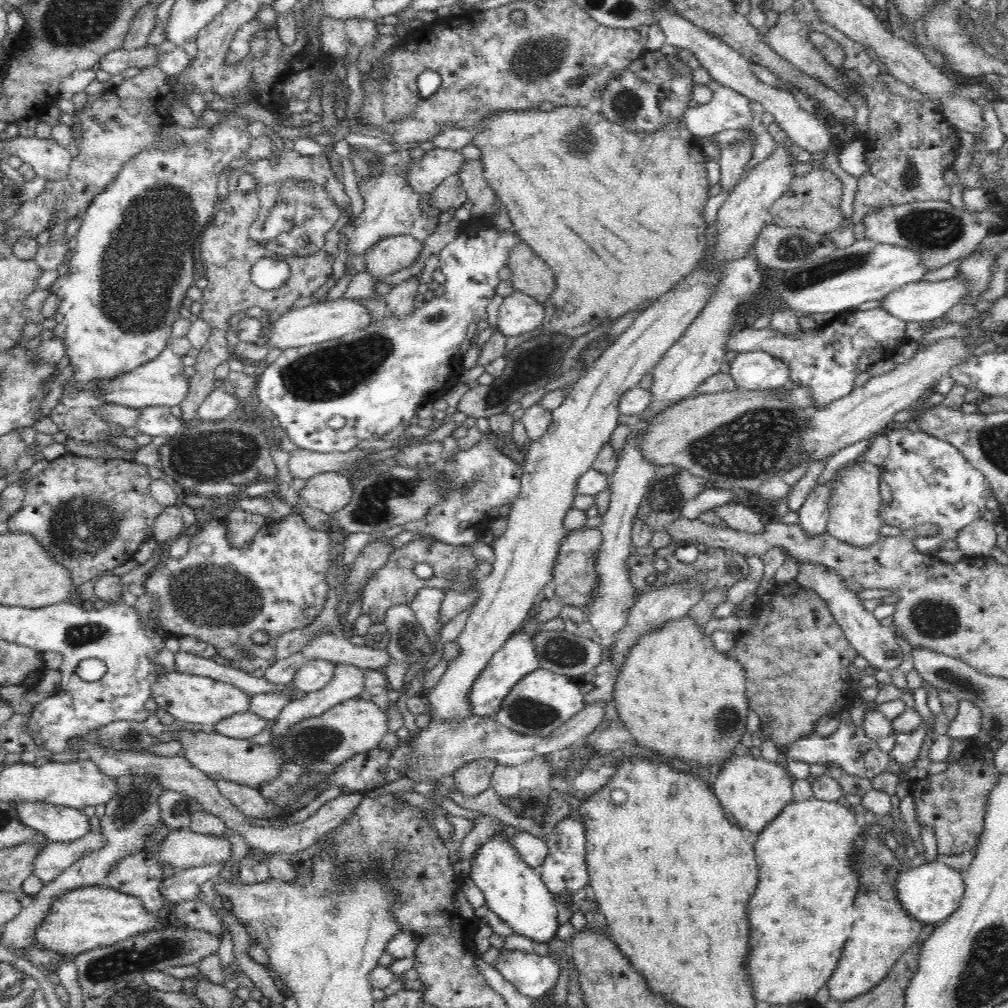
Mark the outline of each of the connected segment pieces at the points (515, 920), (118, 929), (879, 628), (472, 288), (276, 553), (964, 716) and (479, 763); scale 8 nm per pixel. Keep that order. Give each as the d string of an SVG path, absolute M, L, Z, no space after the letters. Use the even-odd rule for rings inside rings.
M498 831L475 850L469 878L484 893L485 902L492 912L506 921L515 934L525 935L532 940L547 943L556 936L558 909L560 905L546 888L538 870L522 860L512 841L504 839Z
M106 885L82 886L62 894L40 922L34 944L44 950L74 957L86 951L112 946L158 926L156 913L146 910L140 898L123 894Z
M798 561L799 571L795 580L801 584L804 589L810 589L820 595L822 600L826 601L827 608L830 609L834 621L842 627L844 637L848 639L850 645L856 649L859 656L864 657L870 663L870 671L884 670L890 671L901 666L907 658L901 651L900 644L896 642L894 628L884 627L876 618L873 612L868 612L864 608L858 595L846 587L845 579L836 571L820 563L812 561Z
M490 221L476 222L480 224L480 228L476 228L477 234L476 230L474 234L464 230L439 252L438 270L443 277L441 290L435 298L417 304L410 316L402 320L386 316L383 321L370 322L342 338L287 348L257 377L257 398L266 414L278 420L280 427L286 430L296 448L312 452L348 452L362 440L382 440L384 434L400 424L408 425L416 415L416 406L428 411L435 400L459 382L462 371L470 362L460 351L460 344L473 336L474 323L486 312L486 306L496 295L496 287L501 281L499 272L507 266L510 250L522 241L515 230L499 229ZM335 416L346 420L344 428L328 426L328 421Z
M290 513L288 517L281 518L279 521L268 522L262 525L259 532L256 533L252 540L249 543L246 543L240 548L235 547L230 544L228 540L228 527L226 526L226 521L224 518L214 518L210 522L207 522L203 526L203 530L198 531L191 537L189 542L189 548L186 552L186 555L175 560L174 558L169 557L164 566L157 566L154 572L149 574L149 577L144 583L145 592L153 594L157 599L154 601L154 605L151 607L152 611L156 613L156 618L160 620L160 624L164 626L166 631L168 631L167 637L175 636L176 638L180 637L194 637L198 641L208 643L215 648L215 652L227 659L228 661L240 661L240 669L250 676L255 678L261 678L265 675L266 670L277 662L278 657L276 657L276 644L278 644L278 638L286 632L292 632L292 630L297 630L300 628L305 628L310 626L318 615L322 614L324 610L324 603L327 599L328 594L328 585L326 584L326 572L332 563L336 561L336 549L330 541L330 536L325 531L318 531L306 525L302 515L298 513ZM257 631L266 631L270 635L270 640L264 645L256 645L251 636Z
M960 700L959 711L956 718L949 722L948 736L972 744L976 735L982 730L982 711L976 704L968 700Z
M486 758L472 760L453 773L456 788L468 796L474 796L491 787L491 778L497 768L496 760Z

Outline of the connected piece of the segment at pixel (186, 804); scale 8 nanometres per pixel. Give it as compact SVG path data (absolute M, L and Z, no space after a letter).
M165 790L158 800L162 822L170 829L186 829L190 827L191 816L200 811L201 804L192 796Z

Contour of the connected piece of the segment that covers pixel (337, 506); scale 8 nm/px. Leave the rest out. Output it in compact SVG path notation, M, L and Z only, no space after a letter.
M346 472L316 474L299 492L301 501L330 515L340 512L352 500L353 484Z

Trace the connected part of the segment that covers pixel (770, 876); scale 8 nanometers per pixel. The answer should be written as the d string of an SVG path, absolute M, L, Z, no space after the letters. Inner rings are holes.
M812 797L810 800L802 802L790 802L776 815L758 834L755 842L755 862L760 874L756 890L752 894L752 900L748 900L748 920L752 924L750 928L750 942L748 942L748 962L746 962L746 972L751 982L752 994L754 1000L758 1002L768 1002L768 1004L780 1005L789 1002L798 1002L806 999L814 999L819 988L827 984L828 979L832 976L832 970L836 968L836 962L840 960L844 942L848 940L848 934L838 934L838 930L846 928L844 924L844 912L846 908L852 906L852 898L858 894L858 876L852 874L850 870L850 858L855 853L855 840L863 837L863 826L856 823L856 815L838 801L828 802L826 800L818 800Z

